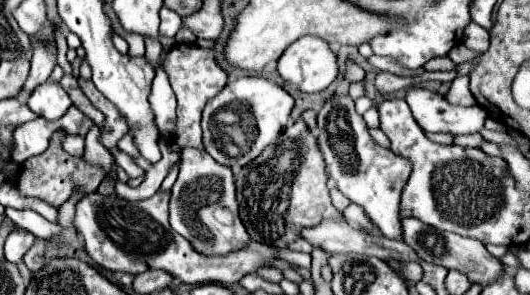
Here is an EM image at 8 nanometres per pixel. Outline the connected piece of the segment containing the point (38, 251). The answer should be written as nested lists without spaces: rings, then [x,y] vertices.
[[[37,238],[37,240],[35,240],[35,244],[33,244],[33,246],[27,250],[27,254],[25,254],[23,262],[25,262],[25,266],[27,266],[29,270],[33,270],[33,272],[35,272],[35,270],[39,270],[39,268],[43,266],[47,244],[49,244],[49,240]]]

